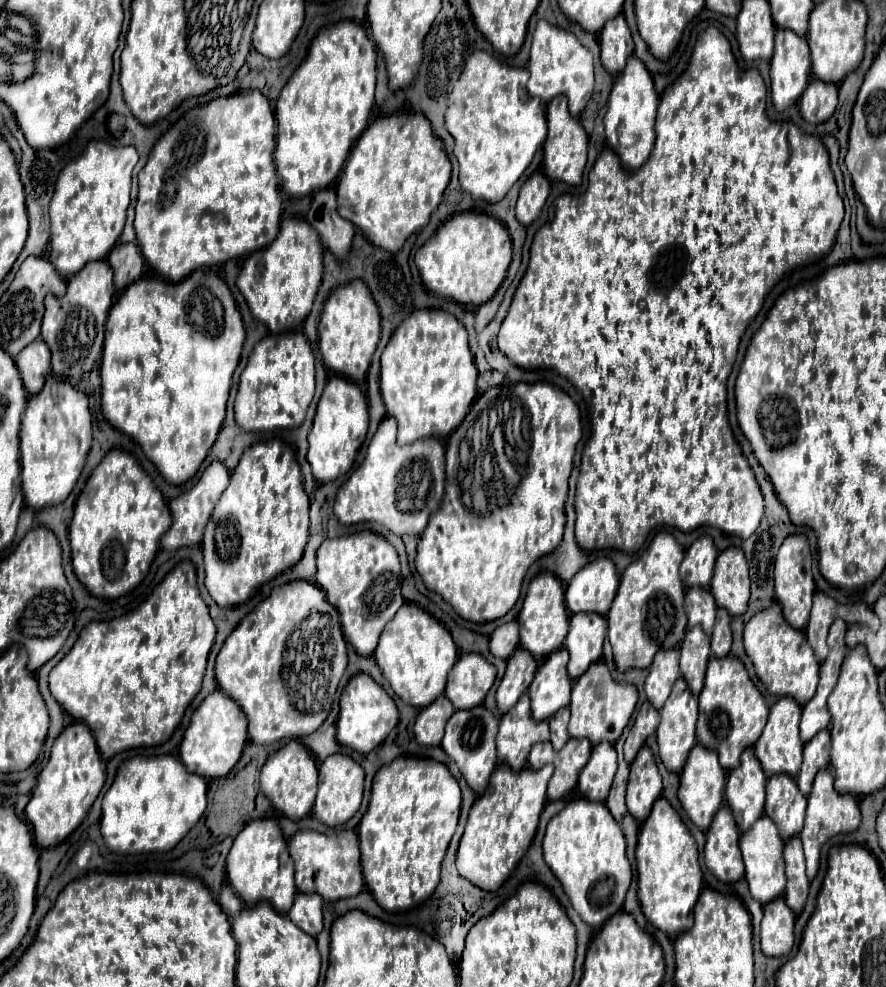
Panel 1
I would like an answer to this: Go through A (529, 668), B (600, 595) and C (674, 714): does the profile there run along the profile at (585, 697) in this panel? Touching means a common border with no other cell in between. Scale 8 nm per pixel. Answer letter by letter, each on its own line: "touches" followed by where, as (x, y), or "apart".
A: apart
B: apart
C: apart

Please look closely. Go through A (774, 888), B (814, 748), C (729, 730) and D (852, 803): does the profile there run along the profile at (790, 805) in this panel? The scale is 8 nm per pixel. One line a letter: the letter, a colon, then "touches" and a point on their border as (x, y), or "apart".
A: touches (776, 826)
B: touches (799, 788)
C: apart
D: touches (804, 816)

